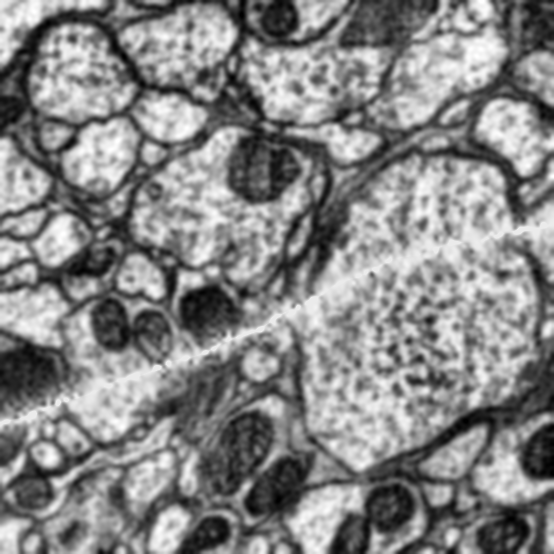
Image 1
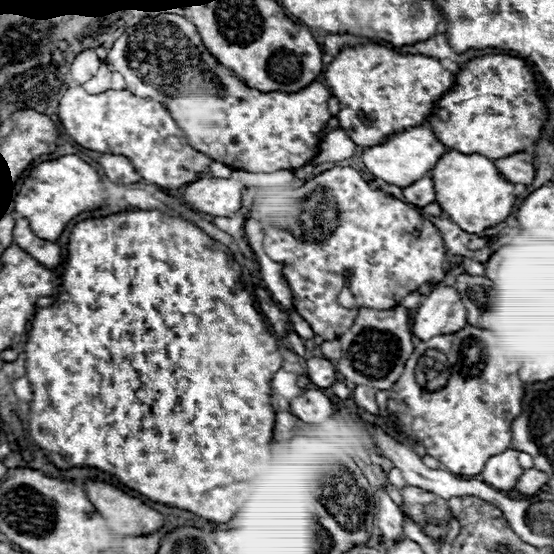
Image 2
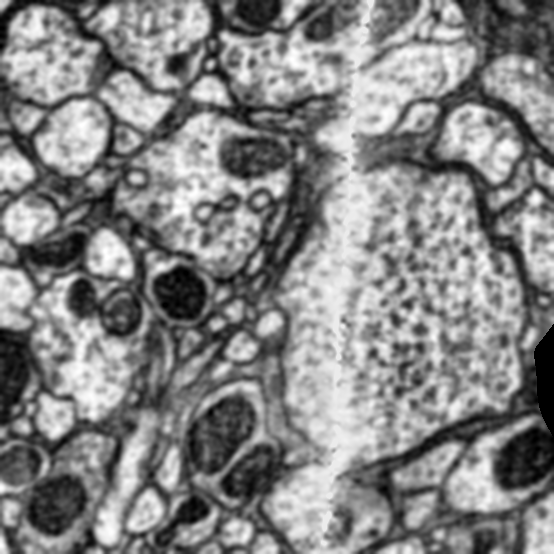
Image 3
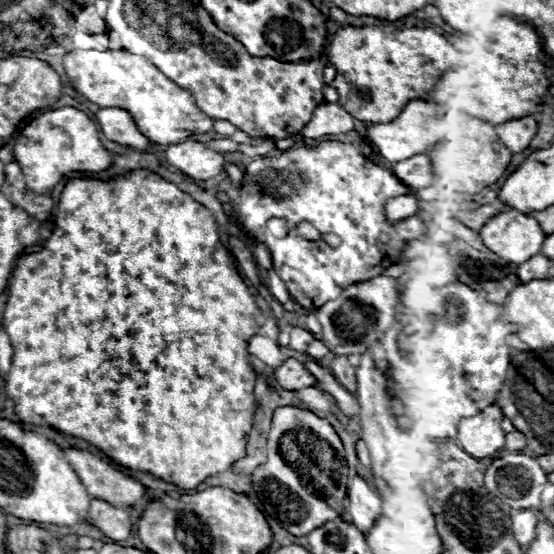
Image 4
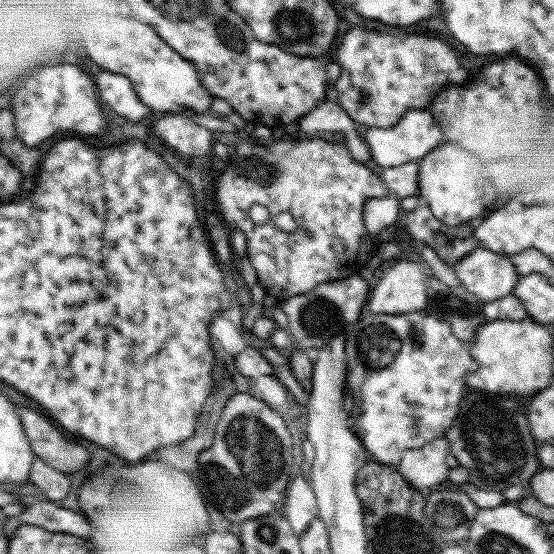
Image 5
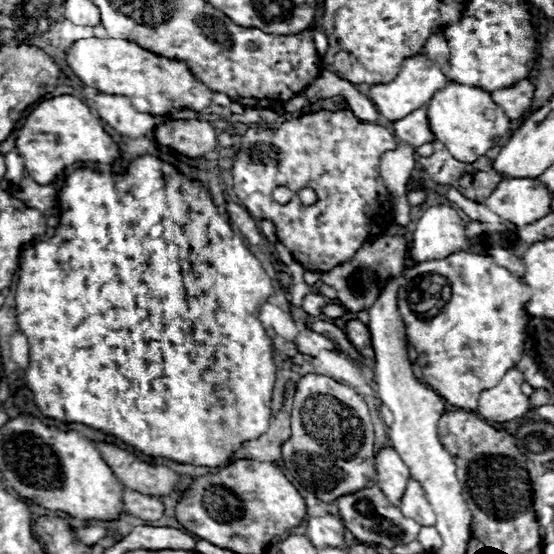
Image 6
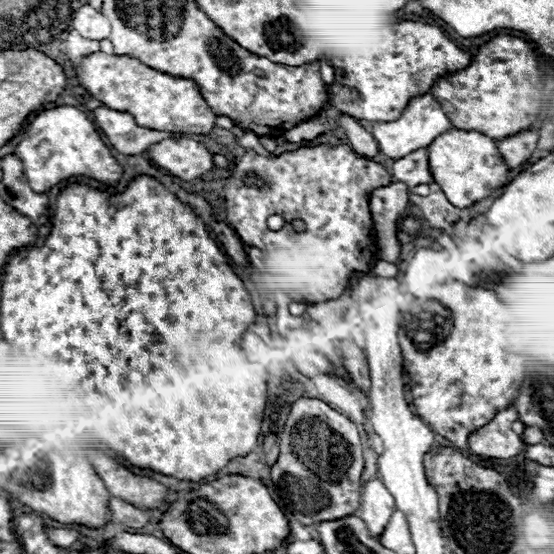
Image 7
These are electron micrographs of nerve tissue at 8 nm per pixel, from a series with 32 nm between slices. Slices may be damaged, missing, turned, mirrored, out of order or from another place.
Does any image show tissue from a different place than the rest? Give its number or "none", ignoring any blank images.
none

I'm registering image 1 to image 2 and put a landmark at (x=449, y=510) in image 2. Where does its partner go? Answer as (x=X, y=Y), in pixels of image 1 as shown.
(x=127, y=479)

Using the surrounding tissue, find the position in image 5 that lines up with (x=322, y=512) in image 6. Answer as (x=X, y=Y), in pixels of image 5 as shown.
(x=224, y=531)

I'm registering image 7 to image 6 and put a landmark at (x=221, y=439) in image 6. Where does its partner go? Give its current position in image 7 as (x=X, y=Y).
(x=208, y=453)

